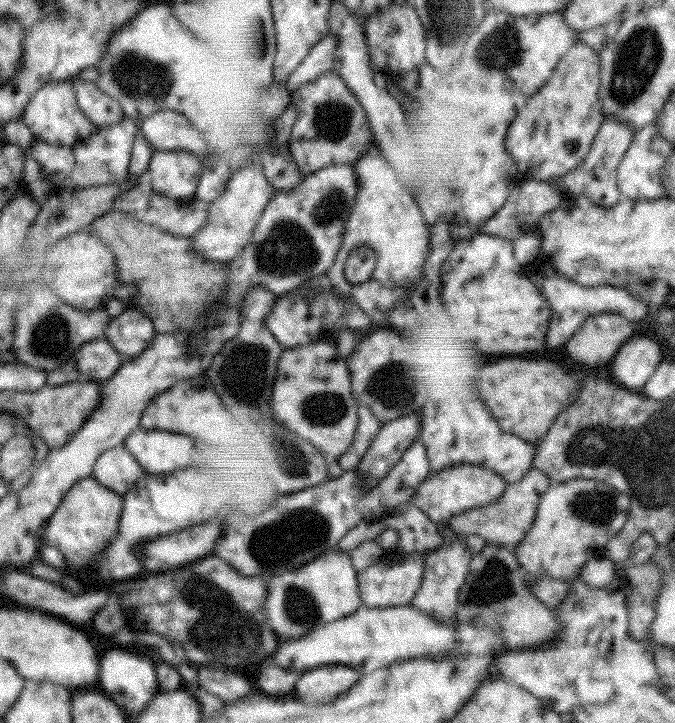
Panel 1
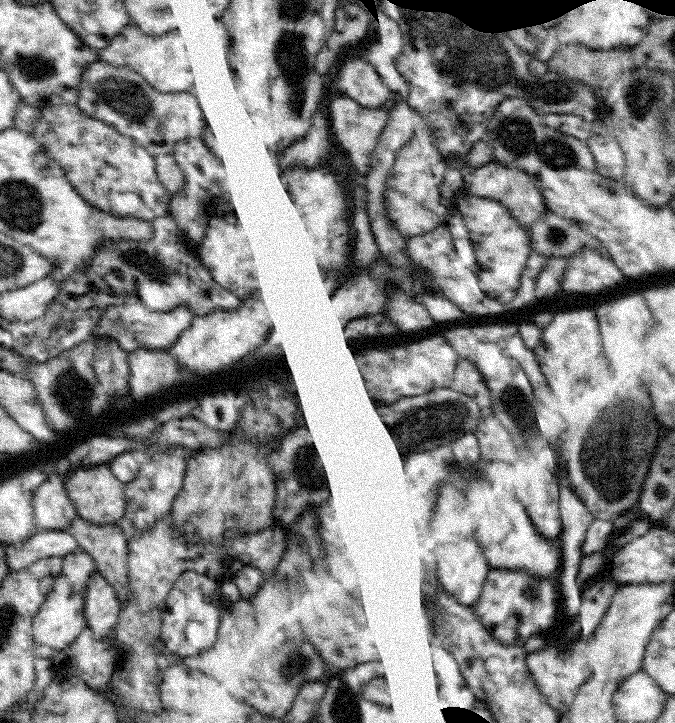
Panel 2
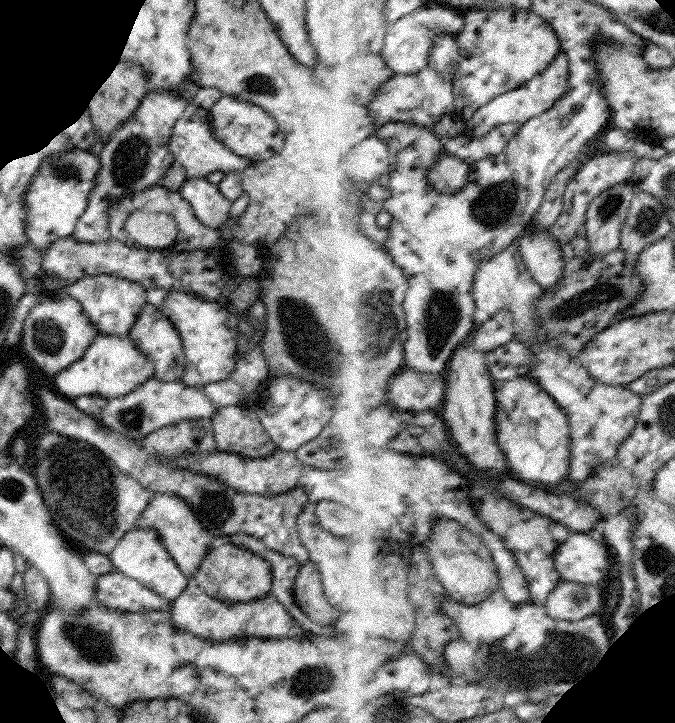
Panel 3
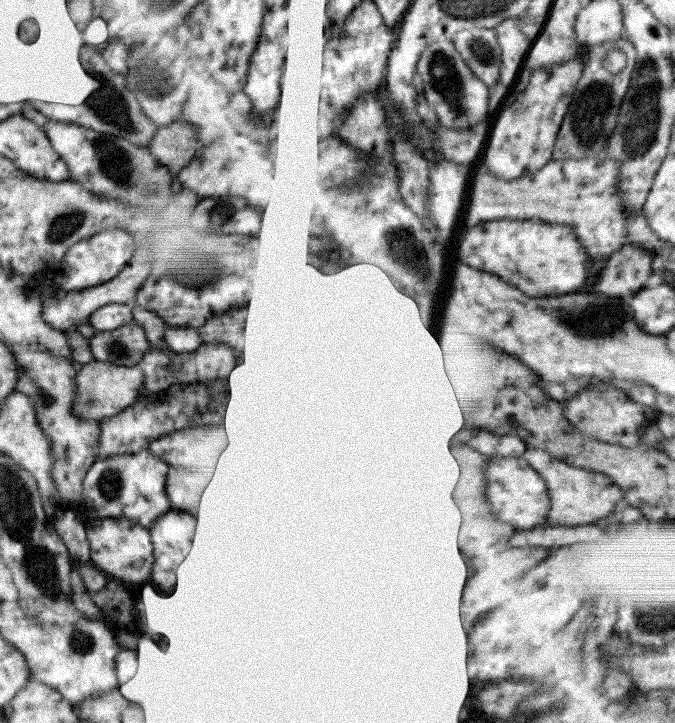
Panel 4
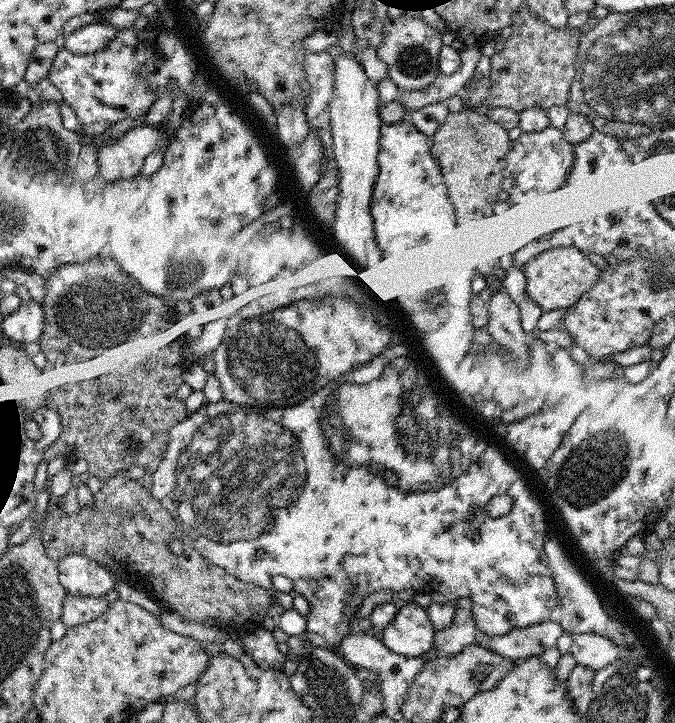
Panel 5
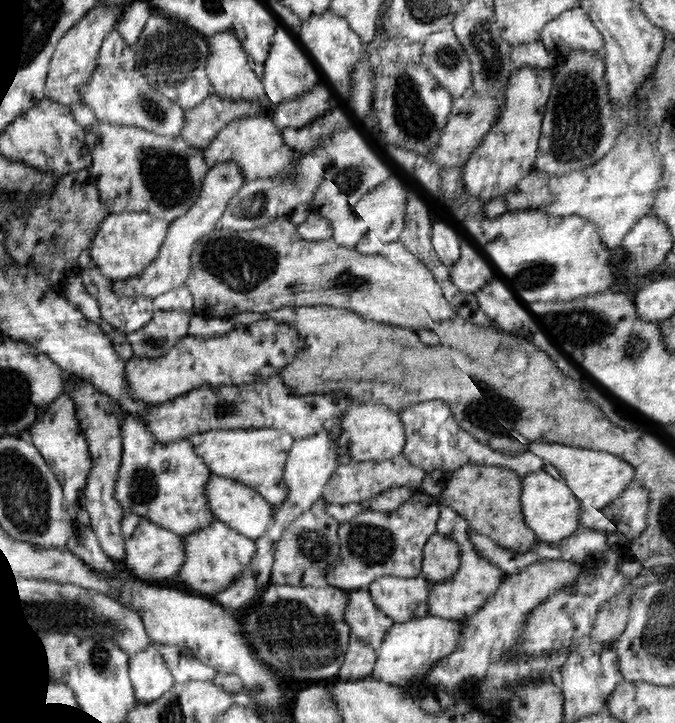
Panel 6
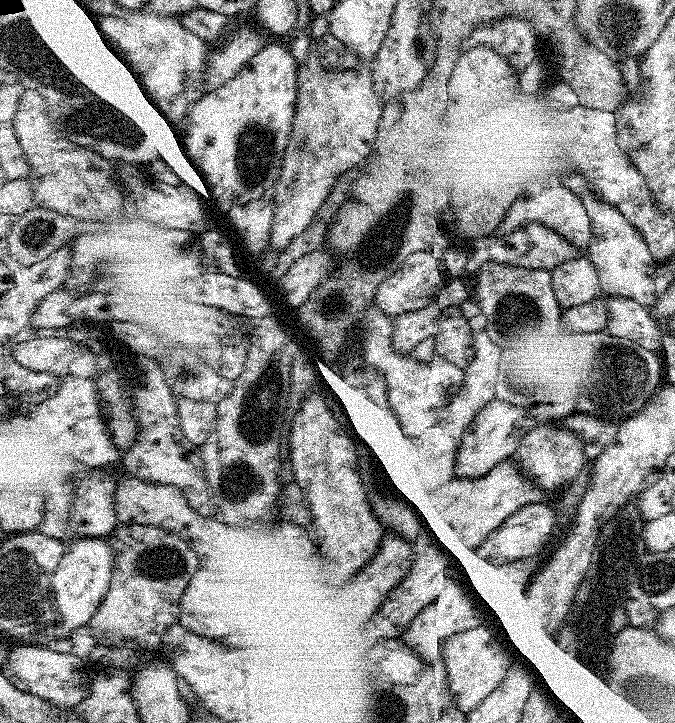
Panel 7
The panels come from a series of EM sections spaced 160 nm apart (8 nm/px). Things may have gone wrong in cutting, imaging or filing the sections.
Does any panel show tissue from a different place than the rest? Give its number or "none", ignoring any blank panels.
5

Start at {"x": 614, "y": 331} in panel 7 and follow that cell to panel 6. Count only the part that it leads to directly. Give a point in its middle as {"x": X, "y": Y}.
{"x": 358, "y": 661}

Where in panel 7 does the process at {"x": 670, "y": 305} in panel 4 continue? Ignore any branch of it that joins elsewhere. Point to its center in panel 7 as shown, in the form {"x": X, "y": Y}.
{"x": 278, "y": 11}

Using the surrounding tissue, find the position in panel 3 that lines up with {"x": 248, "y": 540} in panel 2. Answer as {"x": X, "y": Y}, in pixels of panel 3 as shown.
{"x": 252, "y": 219}

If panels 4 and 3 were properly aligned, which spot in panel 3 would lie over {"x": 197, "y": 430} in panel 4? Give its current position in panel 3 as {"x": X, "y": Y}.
{"x": 205, "y": 319}

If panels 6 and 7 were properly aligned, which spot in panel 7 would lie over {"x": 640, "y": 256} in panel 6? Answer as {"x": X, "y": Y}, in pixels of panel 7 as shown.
{"x": 252, "y": 46}

